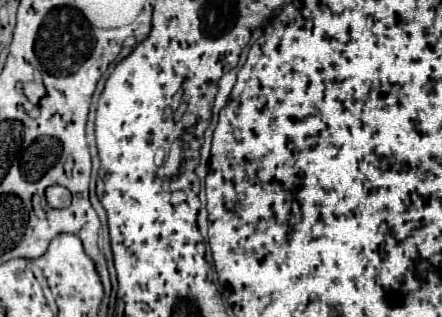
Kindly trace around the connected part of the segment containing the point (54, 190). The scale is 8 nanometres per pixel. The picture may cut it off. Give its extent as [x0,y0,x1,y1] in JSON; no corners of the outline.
[46,185,71,207]

